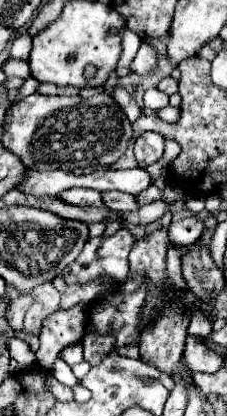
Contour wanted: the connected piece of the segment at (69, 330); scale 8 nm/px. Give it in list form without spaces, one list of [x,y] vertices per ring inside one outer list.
[[[75,305],[67,311],[55,311],[51,317],[45,317],[41,325],[41,347],[35,353],[37,365],[43,369],[53,369],[53,363],[63,347],[79,343],[83,339],[85,325],[85,305]]]

